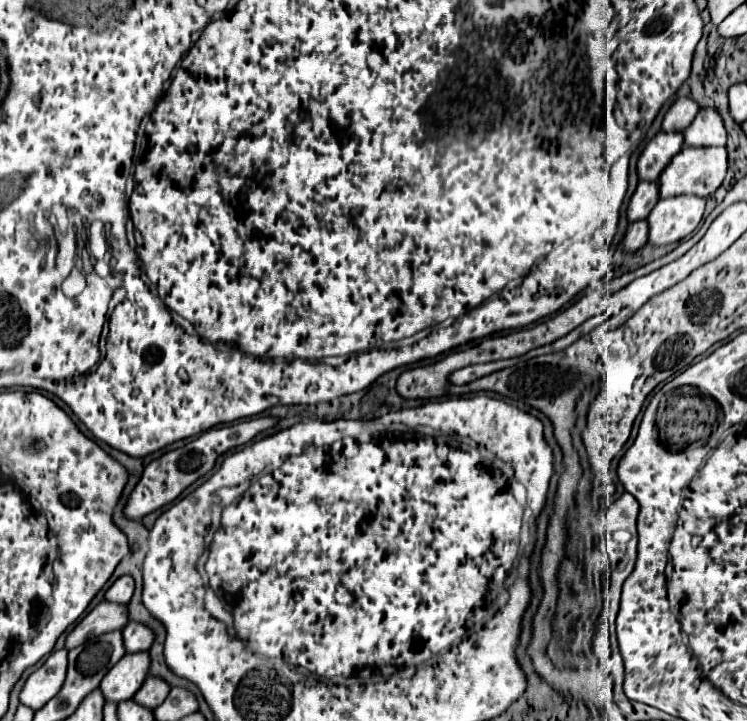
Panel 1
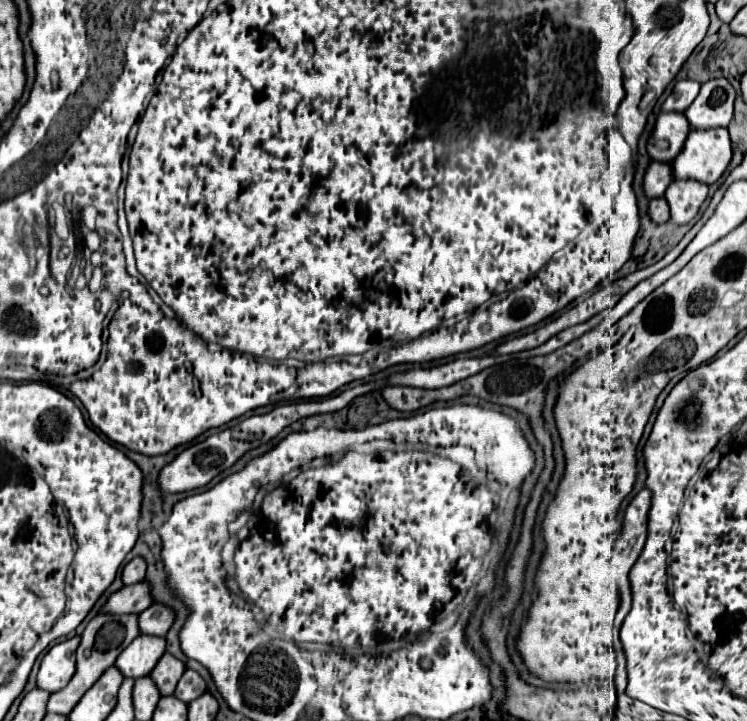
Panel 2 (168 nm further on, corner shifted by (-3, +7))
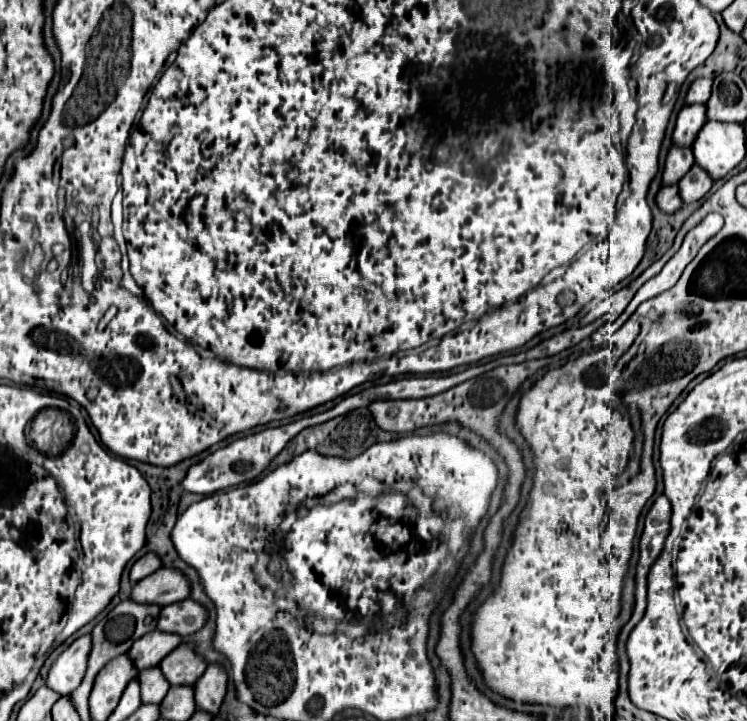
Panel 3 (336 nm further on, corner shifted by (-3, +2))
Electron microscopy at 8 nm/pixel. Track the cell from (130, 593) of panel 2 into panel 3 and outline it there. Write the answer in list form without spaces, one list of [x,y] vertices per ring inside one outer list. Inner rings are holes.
[[[160,567],[156,573],[144,577],[132,587],[130,599],[156,603],[156,605],[170,605],[182,601],[190,595],[190,581],[178,569]]]

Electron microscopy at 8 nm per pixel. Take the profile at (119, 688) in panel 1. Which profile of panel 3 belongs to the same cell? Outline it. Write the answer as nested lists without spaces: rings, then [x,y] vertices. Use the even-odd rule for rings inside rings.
[[[152,631],[146,633],[144,637],[140,637],[132,649],[128,651],[128,655],[132,657],[134,665],[138,667],[138,671],[148,669],[158,665],[172,649],[176,649],[182,643],[180,635],[174,633],[164,633],[164,631]]]

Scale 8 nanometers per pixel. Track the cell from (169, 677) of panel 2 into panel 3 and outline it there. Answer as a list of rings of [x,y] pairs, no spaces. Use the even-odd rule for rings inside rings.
[[[182,643],[170,655],[160,661],[160,669],[170,681],[170,685],[194,685],[198,677],[206,671],[208,663],[194,651],[194,645]],[[186,673],[186,679],[184,679]]]

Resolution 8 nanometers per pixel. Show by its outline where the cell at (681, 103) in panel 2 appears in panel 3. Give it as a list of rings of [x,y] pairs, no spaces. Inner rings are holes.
[[[696,79],[686,95],[686,105],[692,103],[706,103],[708,95],[712,95],[712,81],[714,79]]]

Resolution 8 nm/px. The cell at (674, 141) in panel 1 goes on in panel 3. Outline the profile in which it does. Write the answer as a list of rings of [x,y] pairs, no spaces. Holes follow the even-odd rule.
[[[686,105],[676,119],[676,127],[672,133],[672,141],[674,145],[692,145],[692,141],[696,139],[696,133],[700,131],[700,125],[704,125],[708,119],[704,117],[706,109],[704,105]]]

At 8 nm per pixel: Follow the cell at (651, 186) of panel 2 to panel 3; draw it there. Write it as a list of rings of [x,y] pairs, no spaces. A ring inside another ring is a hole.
[[[672,147],[666,157],[662,185],[674,185],[676,181],[680,181],[680,177],[684,177],[684,173],[692,169],[692,165],[694,165],[692,147]]]

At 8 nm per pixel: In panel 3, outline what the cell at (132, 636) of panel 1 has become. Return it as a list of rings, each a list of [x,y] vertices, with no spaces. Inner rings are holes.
[[[184,599],[162,609],[158,619],[158,629],[186,637],[200,631],[206,619],[208,619],[208,611],[204,605],[200,605],[194,599]]]

